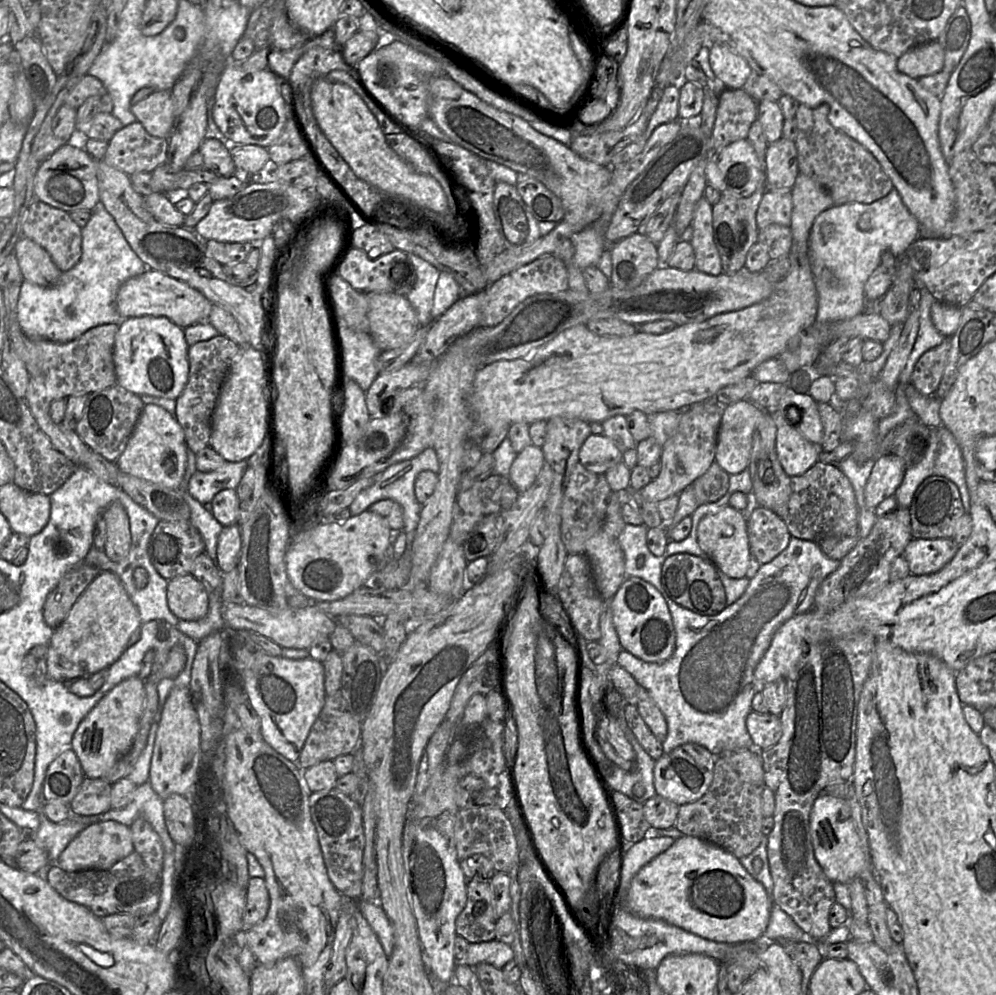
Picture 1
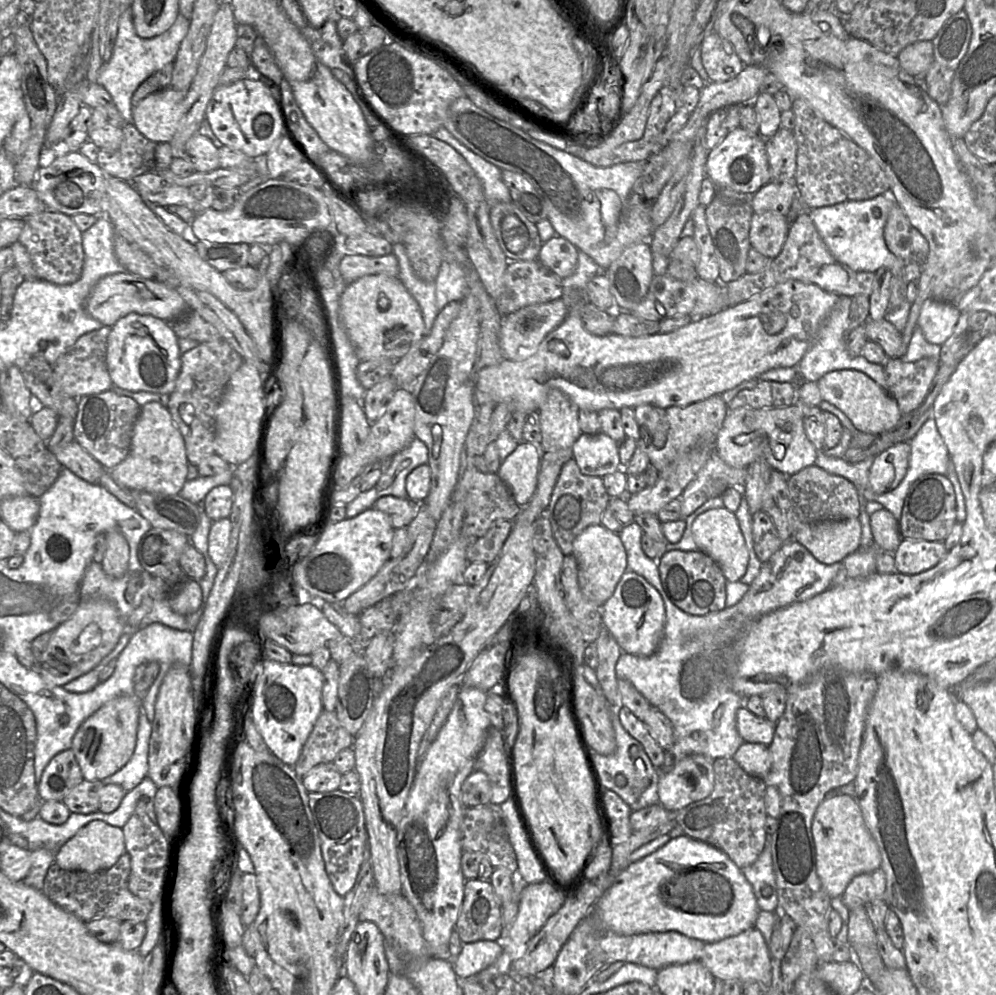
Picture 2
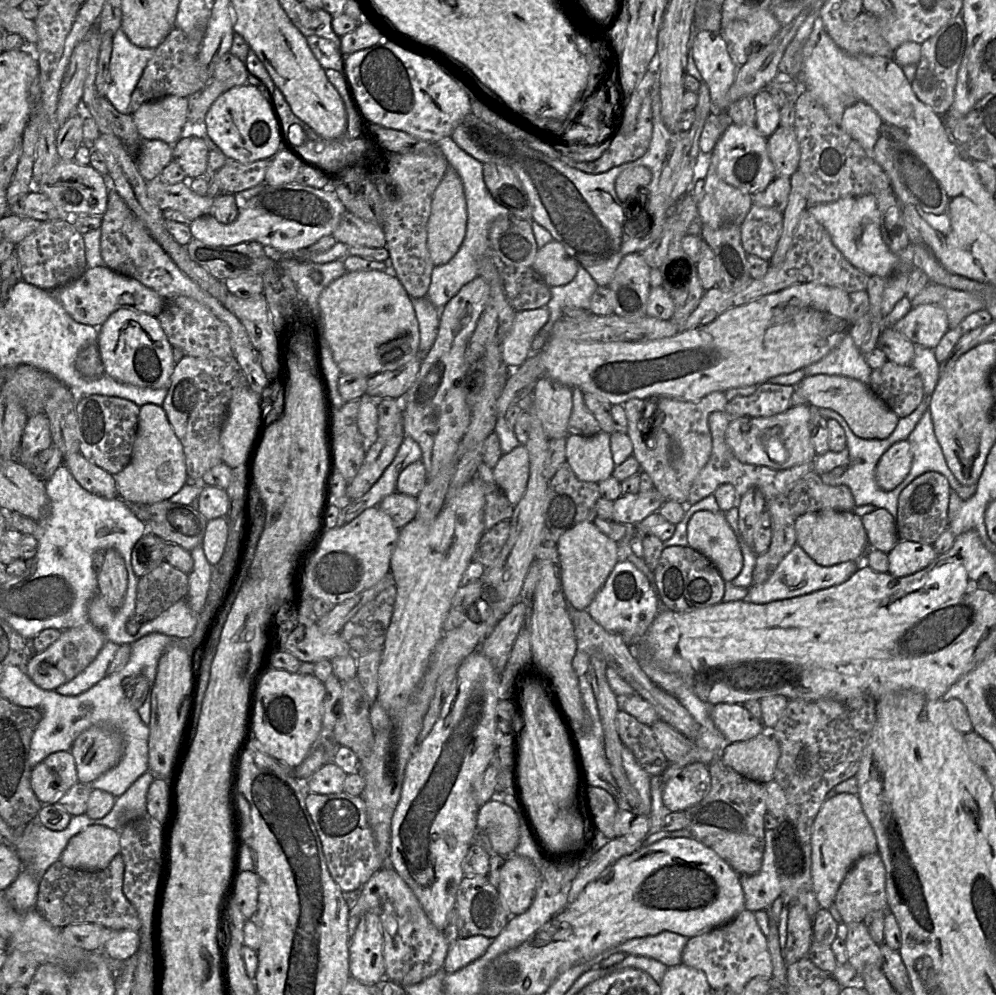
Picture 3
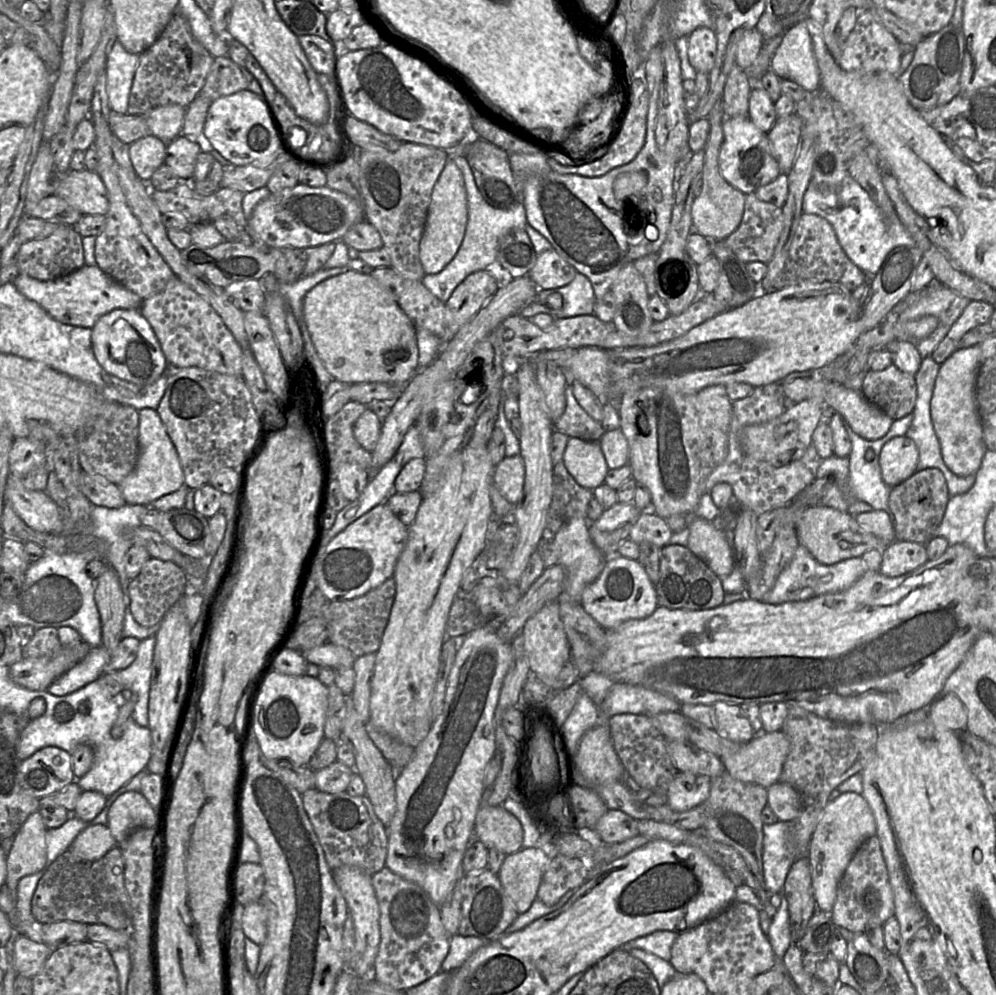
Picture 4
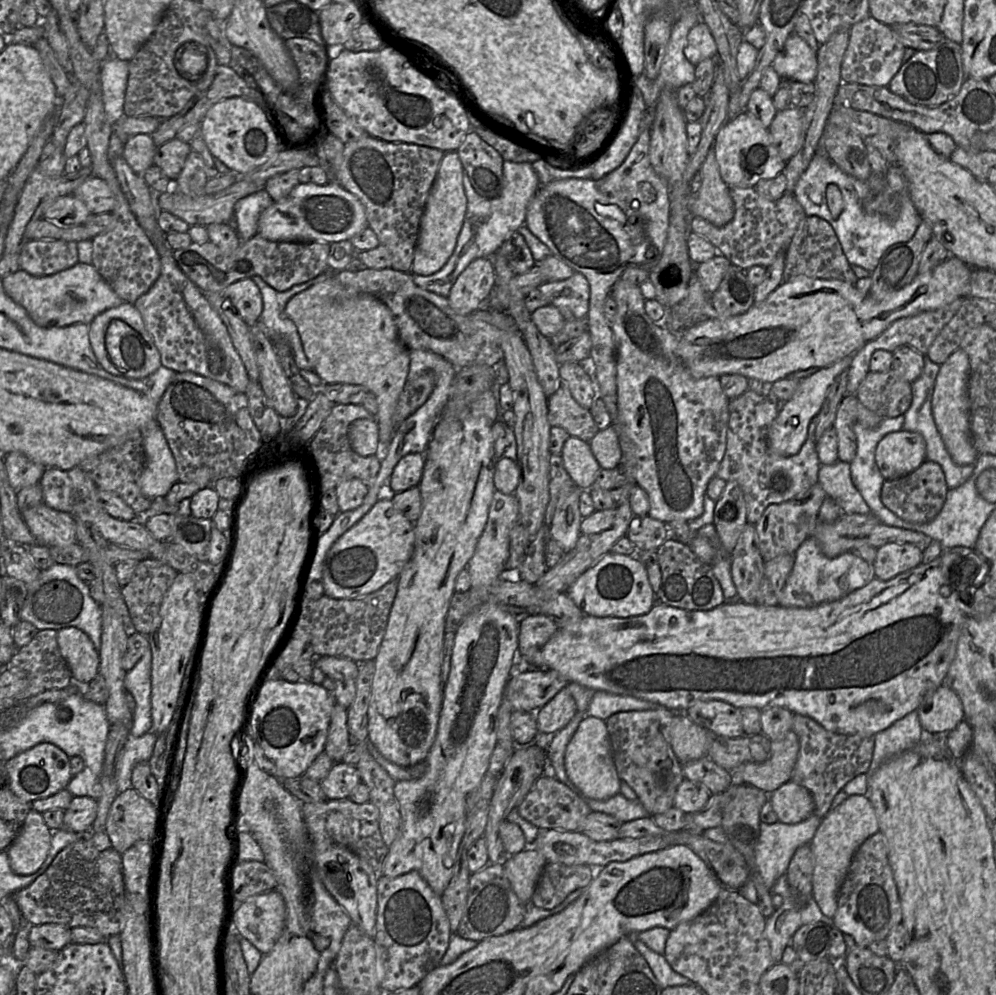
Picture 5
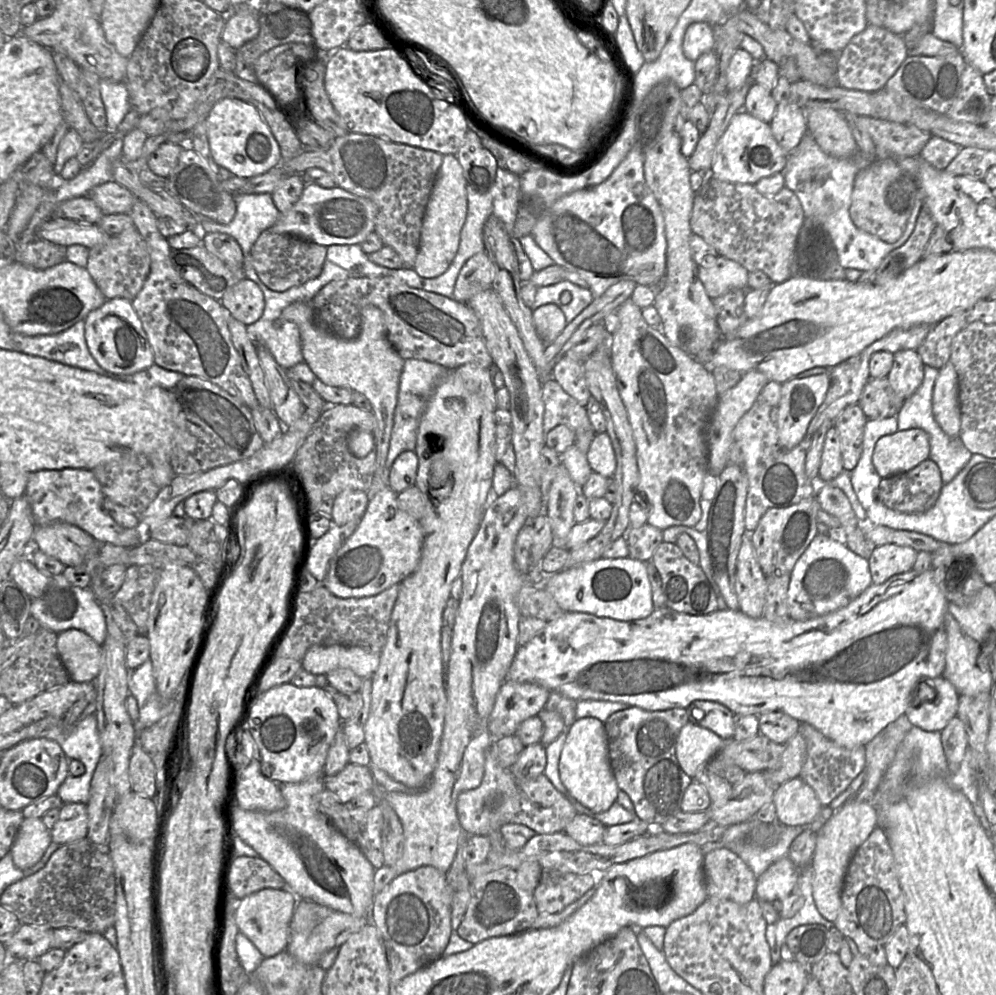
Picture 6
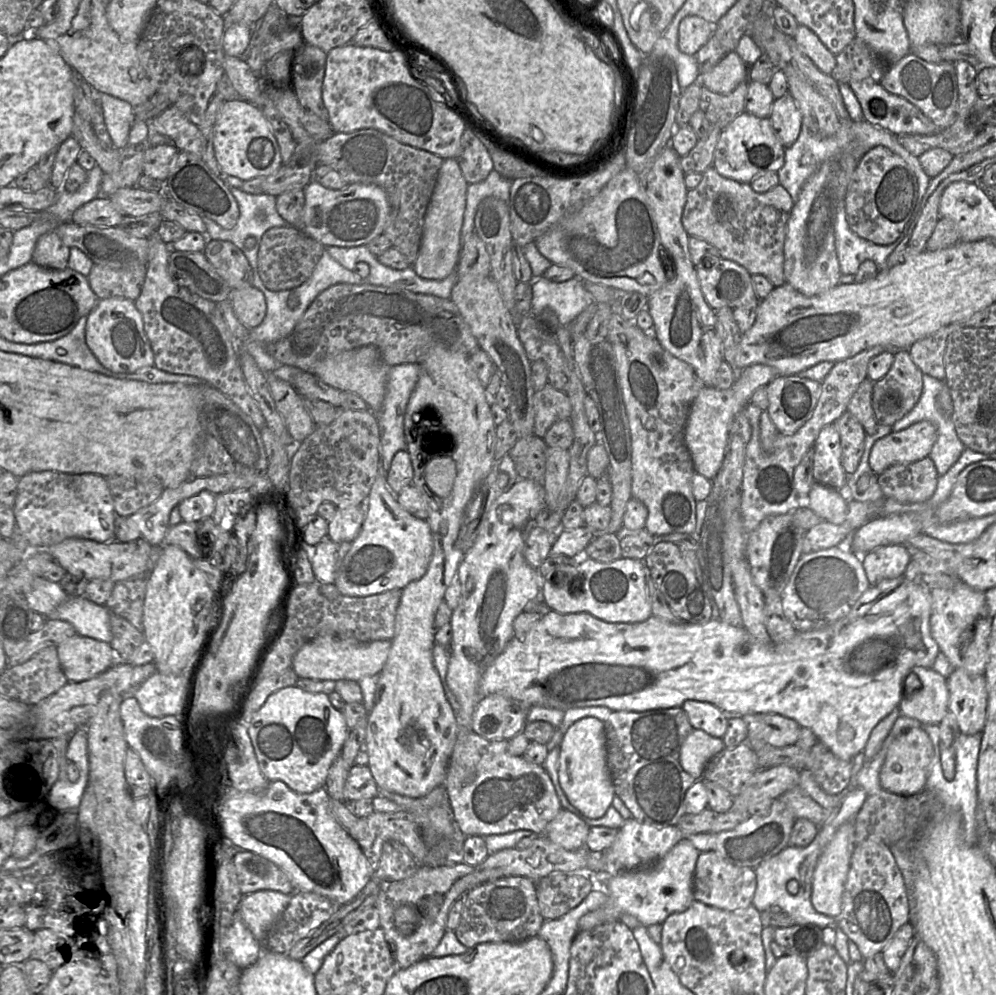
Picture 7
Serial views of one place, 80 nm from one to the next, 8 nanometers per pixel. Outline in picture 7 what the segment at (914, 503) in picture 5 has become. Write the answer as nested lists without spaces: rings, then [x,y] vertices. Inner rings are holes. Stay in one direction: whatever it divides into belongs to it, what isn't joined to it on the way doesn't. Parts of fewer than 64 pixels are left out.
[[[929,456],[912,463],[895,464],[878,475],[885,498],[902,503],[924,503],[934,495],[938,472]]]

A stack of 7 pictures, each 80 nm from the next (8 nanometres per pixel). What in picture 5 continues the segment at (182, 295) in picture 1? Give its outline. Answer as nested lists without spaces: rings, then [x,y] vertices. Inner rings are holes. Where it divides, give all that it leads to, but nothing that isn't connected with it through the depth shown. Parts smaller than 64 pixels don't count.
[[[81,262],[50,276],[35,277],[19,269],[1,280],[5,293],[26,310],[36,325],[43,328],[76,323],[89,325],[101,312],[124,302],[91,264]]]

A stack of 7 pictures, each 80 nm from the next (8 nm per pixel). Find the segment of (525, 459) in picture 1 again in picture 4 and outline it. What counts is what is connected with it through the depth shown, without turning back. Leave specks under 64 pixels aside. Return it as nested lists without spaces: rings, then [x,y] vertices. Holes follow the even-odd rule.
[[[520,454],[504,457],[494,468],[492,481],[503,497],[516,505],[523,493],[525,465]]]

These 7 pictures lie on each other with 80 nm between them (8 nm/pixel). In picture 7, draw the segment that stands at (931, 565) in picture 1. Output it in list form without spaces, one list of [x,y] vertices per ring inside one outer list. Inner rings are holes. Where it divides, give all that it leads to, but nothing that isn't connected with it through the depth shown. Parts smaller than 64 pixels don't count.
[[[907,545],[881,546],[861,557],[870,586],[902,577],[912,560],[910,547]]]

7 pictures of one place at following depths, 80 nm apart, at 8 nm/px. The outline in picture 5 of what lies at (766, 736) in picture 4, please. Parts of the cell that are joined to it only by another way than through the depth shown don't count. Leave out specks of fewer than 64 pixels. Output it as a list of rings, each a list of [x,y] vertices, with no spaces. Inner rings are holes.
[[[789,731],[782,739],[772,741],[765,761],[744,763],[732,770],[733,783],[748,784],[770,794],[791,781],[798,753],[798,737]]]

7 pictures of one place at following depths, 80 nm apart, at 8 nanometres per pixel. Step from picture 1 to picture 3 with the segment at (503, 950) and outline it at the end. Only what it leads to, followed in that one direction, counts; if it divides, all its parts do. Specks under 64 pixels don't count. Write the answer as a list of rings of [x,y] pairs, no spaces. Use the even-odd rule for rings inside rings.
[[[476,935],[468,938],[459,937],[450,944],[443,969],[447,974],[456,972],[480,958],[490,947],[493,940]]]

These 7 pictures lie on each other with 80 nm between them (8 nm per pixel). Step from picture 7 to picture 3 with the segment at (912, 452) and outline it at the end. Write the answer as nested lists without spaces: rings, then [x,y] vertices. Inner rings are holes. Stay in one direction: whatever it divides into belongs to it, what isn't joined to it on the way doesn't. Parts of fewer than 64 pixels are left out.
[[[908,440],[890,446],[880,457],[876,466],[876,482],[885,491],[895,489],[911,470],[912,450]]]

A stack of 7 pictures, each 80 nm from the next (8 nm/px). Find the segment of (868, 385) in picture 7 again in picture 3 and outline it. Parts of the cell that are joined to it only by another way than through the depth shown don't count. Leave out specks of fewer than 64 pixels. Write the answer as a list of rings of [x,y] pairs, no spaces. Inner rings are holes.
[[[890,360],[872,370],[868,386],[899,418],[911,414],[924,394],[919,372],[912,365],[899,365]]]

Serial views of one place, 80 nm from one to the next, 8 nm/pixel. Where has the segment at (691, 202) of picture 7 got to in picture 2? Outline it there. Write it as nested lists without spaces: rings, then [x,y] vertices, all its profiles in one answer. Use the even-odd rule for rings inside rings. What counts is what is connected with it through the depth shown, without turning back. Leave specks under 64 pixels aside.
[[[777,212],[754,213],[751,218],[749,240],[752,248],[775,259],[787,239],[791,221]]]

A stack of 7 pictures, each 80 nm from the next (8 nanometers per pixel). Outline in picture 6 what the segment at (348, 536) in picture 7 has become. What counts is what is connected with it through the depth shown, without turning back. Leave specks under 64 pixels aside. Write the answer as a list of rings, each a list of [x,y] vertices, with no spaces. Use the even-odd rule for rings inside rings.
[[[346,489],[334,498],[330,519],[337,526],[343,526],[351,521],[360,521],[368,502],[369,497],[366,492]]]

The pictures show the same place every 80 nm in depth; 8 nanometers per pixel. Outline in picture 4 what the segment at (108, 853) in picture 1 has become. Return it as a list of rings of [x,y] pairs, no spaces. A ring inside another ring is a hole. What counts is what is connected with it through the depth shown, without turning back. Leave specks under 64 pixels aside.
[[[93,825],[84,829],[68,850],[82,860],[96,861],[117,846],[107,825]]]

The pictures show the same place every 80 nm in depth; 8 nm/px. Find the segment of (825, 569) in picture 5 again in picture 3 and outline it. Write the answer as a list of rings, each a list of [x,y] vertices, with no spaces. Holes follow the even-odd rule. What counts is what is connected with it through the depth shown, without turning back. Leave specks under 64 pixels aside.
[[[796,543],[764,583],[749,587],[744,600],[755,604],[766,604],[827,589],[850,579],[860,568],[861,564],[864,564],[862,558],[855,561],[842,562],[833,566],[821,566]]]

